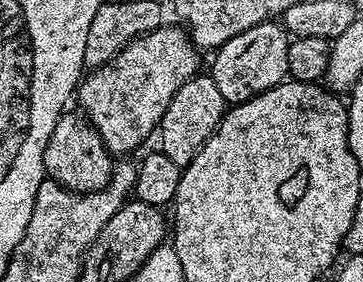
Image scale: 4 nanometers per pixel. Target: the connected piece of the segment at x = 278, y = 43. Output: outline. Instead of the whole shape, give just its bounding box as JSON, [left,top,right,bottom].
[208,20,291,103]

